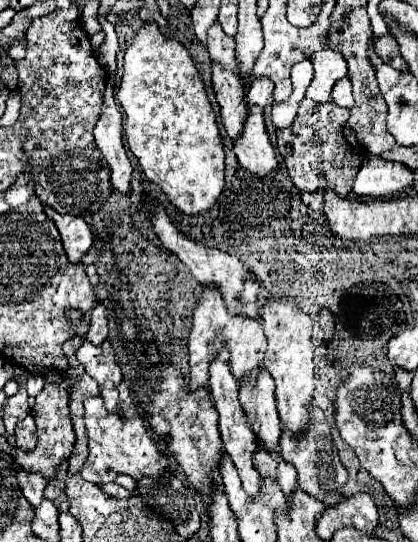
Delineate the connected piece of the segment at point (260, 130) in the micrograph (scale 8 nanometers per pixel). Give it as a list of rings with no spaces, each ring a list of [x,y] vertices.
[[[245,94],[245,104],[247,104],[247,120],[243,124],[243,132],[233,142],[233,150],[237,154],[239,164],[245,170],[257,176],[265,176],[277,168],[277,156],[269,142],[263,110],[259,106],[249,104],[247,94]]]

